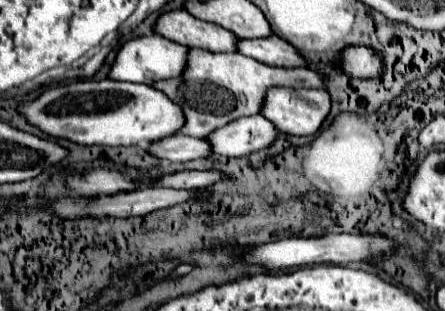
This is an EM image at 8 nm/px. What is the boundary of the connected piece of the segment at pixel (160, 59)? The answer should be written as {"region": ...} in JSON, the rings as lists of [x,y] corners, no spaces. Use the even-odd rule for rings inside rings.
{"region":[[[150,35],[150,37],[140,37],[132,39],[122,45],[122,49],[116,55],[116,63],[110,71],[110,79],[116,81],[130,81],[130,83],[156,83],[162,79],[172,79],[180,77],[184,73],[184,57],[188,57],[188,47],[180,43],[172,43],[166,37],[160,35]]]}

